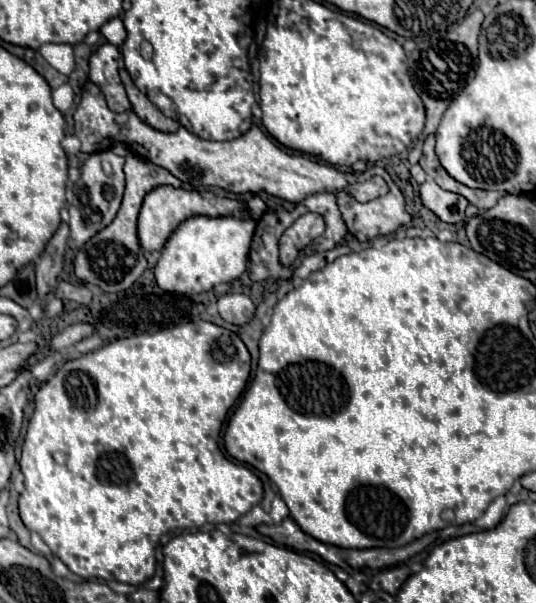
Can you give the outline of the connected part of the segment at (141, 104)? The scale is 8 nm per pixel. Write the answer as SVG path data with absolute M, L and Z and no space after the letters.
M125 68L119 70L119 76L121 76L121 82L123 82L125 90L127 90L127 96L129 96L129 102L131 102L131 106L133 106L133 112L135 112L147 126L151 126L151 128L155 128L155 130L159 130L159 132L177 132L177 130L179 130L179 124L177 124L175 120L163 116L163 114L149 102L149 98L147 98L143 92L137 90L137 86L133 84L133 80L129 78L129 74L127 74Z

